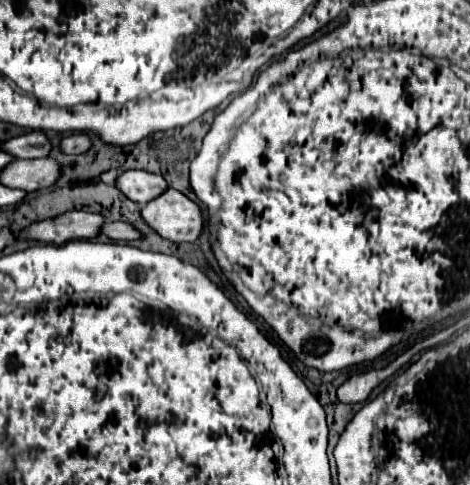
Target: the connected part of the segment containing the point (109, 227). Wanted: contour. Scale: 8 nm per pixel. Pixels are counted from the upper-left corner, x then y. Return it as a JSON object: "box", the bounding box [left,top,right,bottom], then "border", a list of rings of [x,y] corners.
{"box":[99,222,139,242],"border":[[[105,222],[101,226],[99,234],[107,236],[111,240],[123,240],[123,242],[139,238],[139,232],[131,224],[127,224],[127,222]]]}

